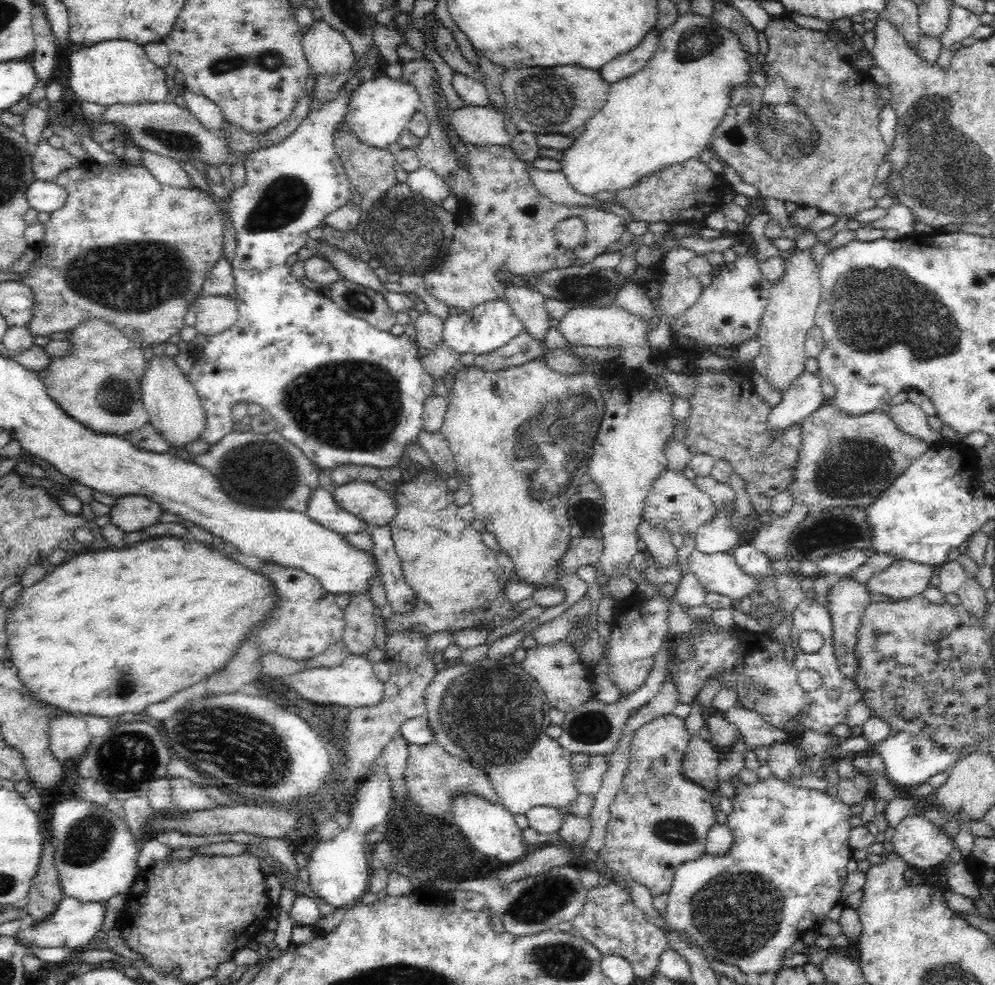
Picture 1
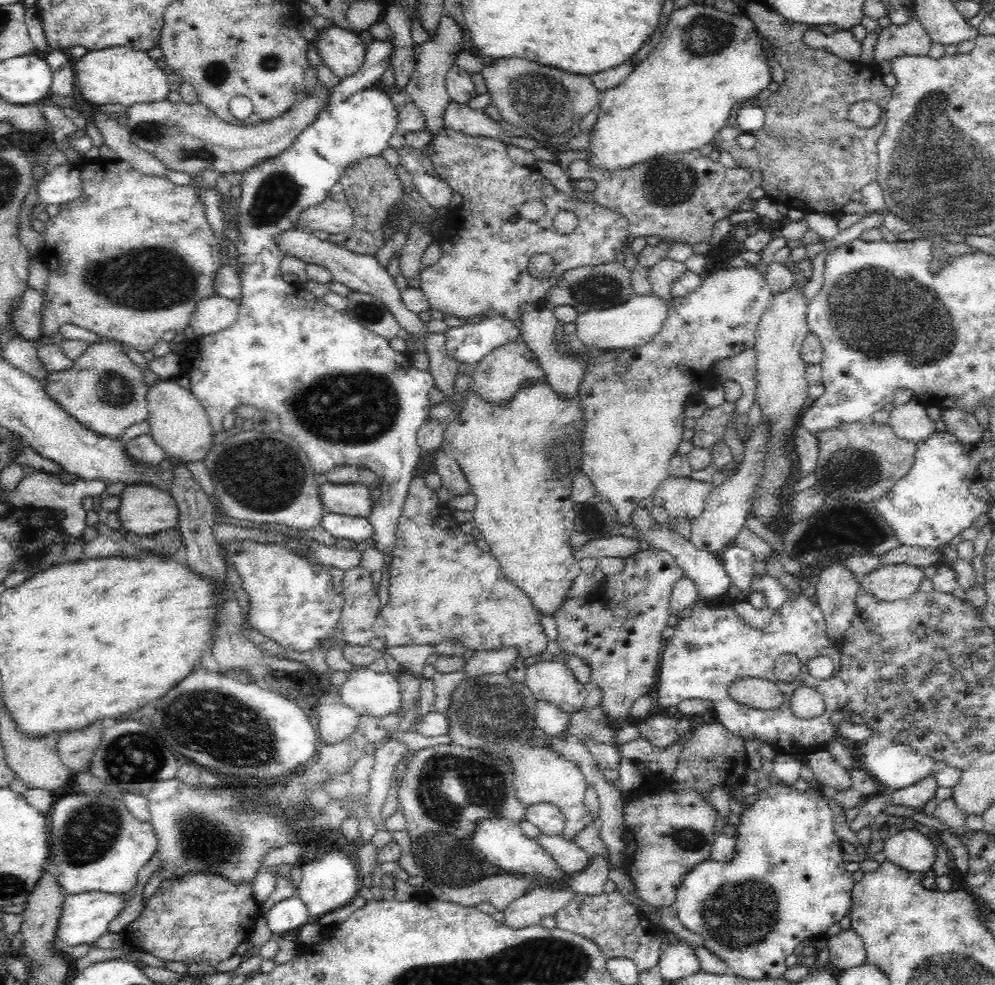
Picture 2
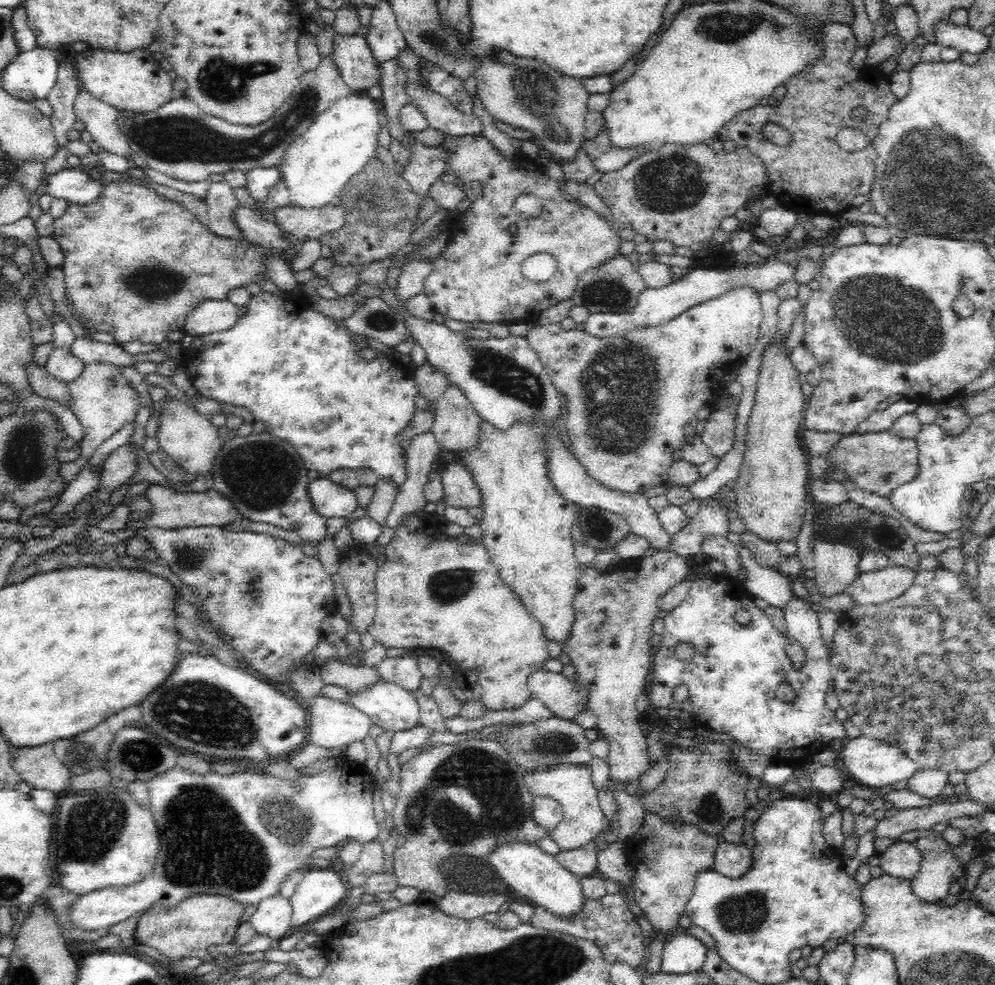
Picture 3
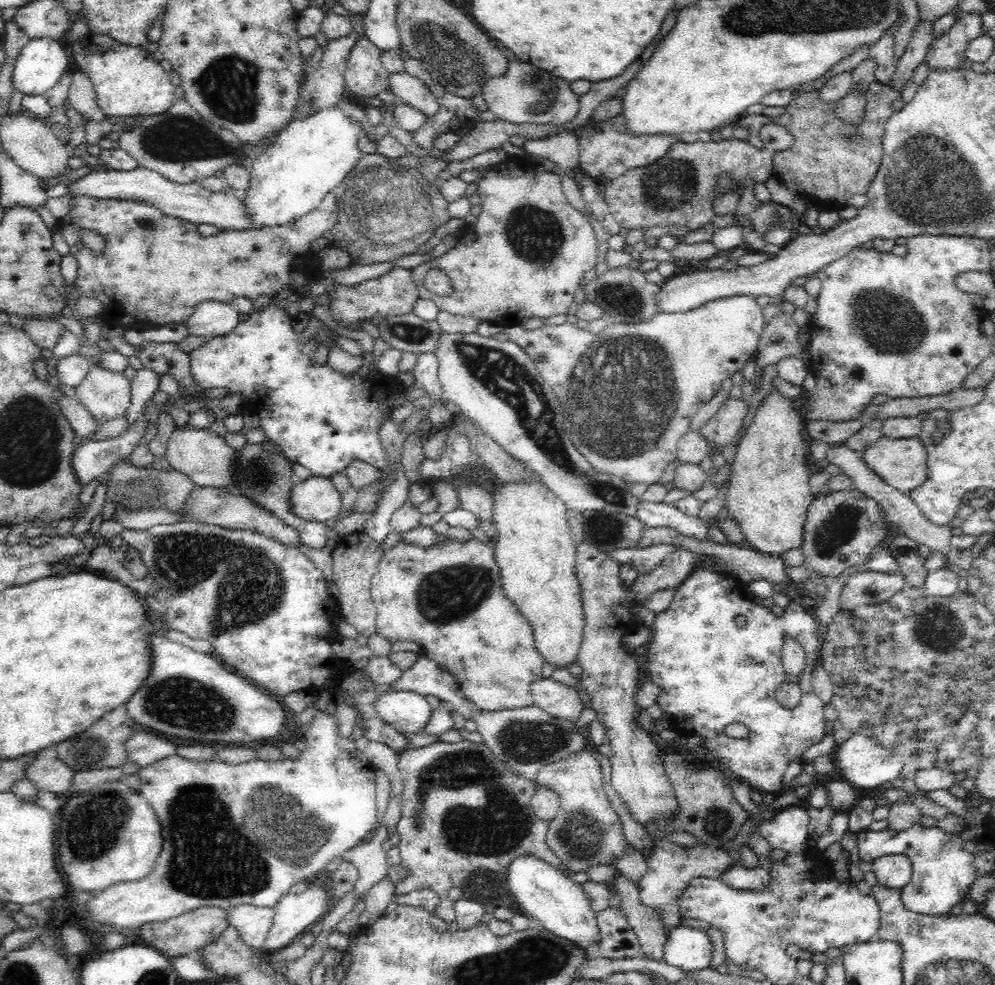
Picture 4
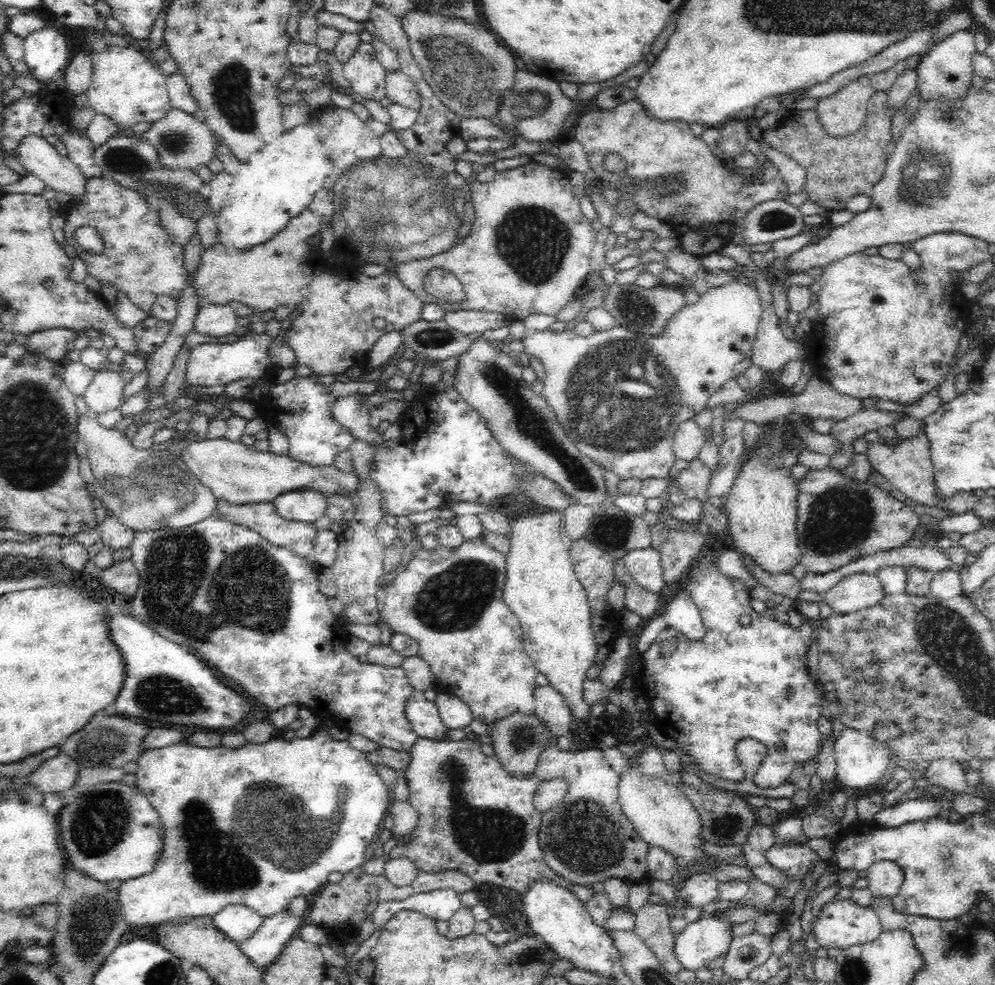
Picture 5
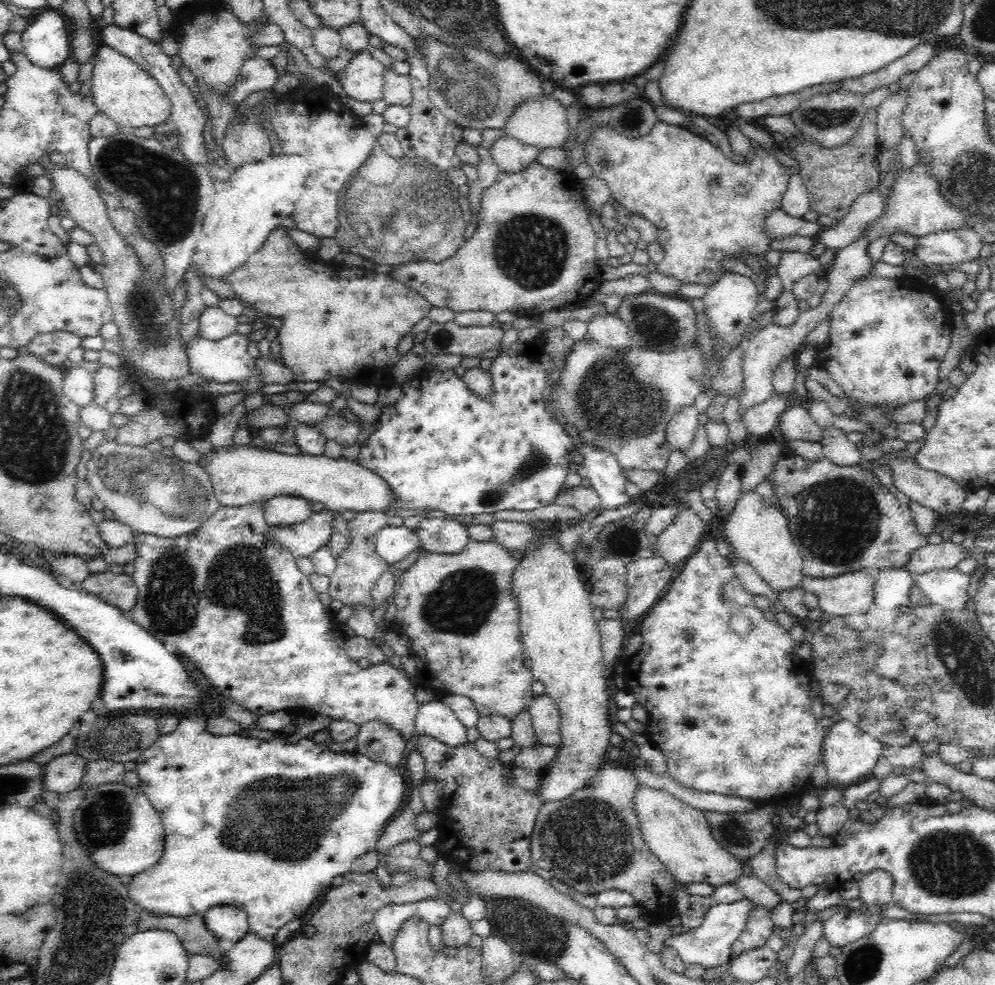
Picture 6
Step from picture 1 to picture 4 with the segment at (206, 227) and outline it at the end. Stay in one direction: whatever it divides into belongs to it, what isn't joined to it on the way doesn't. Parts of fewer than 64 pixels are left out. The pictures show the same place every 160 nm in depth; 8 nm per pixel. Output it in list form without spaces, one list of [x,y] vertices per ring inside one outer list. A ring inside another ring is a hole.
[[[330,191],[312,212],[305,214],[304,216],[298,217],[296,222],[290,226],[263,226],[261,229],[255,228],[250,231],[234,232],[234,231],[220,231],[220,234],[216,236],[208,236],[204,238],[199,233],[198,225],[190,224],[186,220],[181,220],[176,217],[166,216],[159,208],[152,206],[151,204],[145,203],[144,201],[133,201],[133,200],[118,200],[118,199],[92,199],[92,197],[79,196],[78,198],[71,199],[71,208],[69,213],[62,217],[57,223],[59,232],[62,233],[62,237],[66,239],[66,243],[70,246],[70,255],[76,259],[78,265],[78,274],[76,279],[72,283],[72,287],[78,290],[79,298],[92,298],[98,300],[103,305],[102,314],[100,318],[107,320],[113,326],[120,328],[134,328],[136,330],[148,330],[151,328],[158,328],[169,323],[184,323],[185,320],[192,314],[193,308],[205,302],[206,300],[214,300],[222,303],[231,303],[234,298],[238,296],[244,296],[248,299],[257,298],[262,294],[266,294],[273,298],[281,290],[282,287],[291,286],[290,272],[292,271],[304,271],[304,274],[308,278],[316,271],[315,265],[315,254],[311,253],[311,244],[323,237],[323,235],[332,230],[334,225],[338,223],[338,209],[337,200],[335,193]],[[81,231],[94,231],[98,235],[101,235],[106,240],[104,252],[100,255],[94,255],[92,250],[85,246],[81,240]]]

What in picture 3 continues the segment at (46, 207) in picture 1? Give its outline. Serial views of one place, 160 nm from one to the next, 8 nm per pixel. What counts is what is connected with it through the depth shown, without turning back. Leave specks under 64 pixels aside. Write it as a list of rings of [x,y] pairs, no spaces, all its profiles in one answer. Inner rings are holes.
[[[69,166],[49,176],[46,194],[54,199],[64,199],[72,204],[88,204],[96,200],[102,185],[90,177],[87,169]]]

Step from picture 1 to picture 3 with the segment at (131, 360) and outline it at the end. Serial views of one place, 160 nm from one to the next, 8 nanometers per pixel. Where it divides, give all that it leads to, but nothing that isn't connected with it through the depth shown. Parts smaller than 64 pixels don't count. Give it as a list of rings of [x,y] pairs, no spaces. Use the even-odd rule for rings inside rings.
[[[91,363],[85,364],[83,367],[83,372],[72,382],[67,382],[66,387],[68,387],[68,406],[71,411],[75,414],[84,432],[84,436],[81,440],[81,453],[78,455],[76,461],[69,463],[62,463],[60,465],[60,470],[58,475],[62,477],[62,483],[64,483],[64,488],[60,492],[59,496],[54,496],[54,498],[44,498],[40,503],[34,504],[29,508],[22,509],[22,514],[19,517],[20,522],[25,522],[25,519],[30,518],[30,516],[36,515],[46,515],[51,513],[58,504],[60,504],[61,494],[63,490],[76,478],[76,475],[83,471],[86,466],[88,466],[89,460],[92,458],[94,451],[102,444],[105,443],[113,434],[116,434],[125,424],[133,423],[136,420],[138,414],[138,409],[140,408],[142,402],[140,402],[140,395],[142,390],[138,390],[131,386],[130,381],[125,378],[124,374],[120,372],[120,368],[106,363]]]

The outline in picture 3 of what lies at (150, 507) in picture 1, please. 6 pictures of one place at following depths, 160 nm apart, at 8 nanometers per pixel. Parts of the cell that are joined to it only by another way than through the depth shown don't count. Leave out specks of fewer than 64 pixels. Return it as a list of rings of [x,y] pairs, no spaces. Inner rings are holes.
[[[149,485],[142,493],[149,501],[152,511],[144,518],[144,520],[129,520],[125,528],[130,531],[144,531],[149,528],[192,528],[198,526],[222,526],[228,524],[236,518],[242,518],[242,515],[233,508],[228,498],[210,488],[209,491],[192,493],[178,493],[172,487],[162,485]]]

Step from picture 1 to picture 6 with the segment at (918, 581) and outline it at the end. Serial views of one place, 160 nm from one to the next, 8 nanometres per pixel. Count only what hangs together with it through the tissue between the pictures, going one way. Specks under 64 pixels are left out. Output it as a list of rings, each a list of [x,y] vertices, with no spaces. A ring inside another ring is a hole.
[[[862,569],[821,579],[802,574],[801,587],[814,592],[821,610],[831,616],[866,614],[875,597],[875,580]]]

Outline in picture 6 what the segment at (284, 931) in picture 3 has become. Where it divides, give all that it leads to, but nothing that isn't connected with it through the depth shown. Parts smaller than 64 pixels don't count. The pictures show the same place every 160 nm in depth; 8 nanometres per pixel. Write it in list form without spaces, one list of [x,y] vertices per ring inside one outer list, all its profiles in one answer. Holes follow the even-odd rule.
[[[228,905],[212,907],[204,915],[204,920],[208,930],[226,945],[238,942],[249,933],[248,915],[243,908]]]

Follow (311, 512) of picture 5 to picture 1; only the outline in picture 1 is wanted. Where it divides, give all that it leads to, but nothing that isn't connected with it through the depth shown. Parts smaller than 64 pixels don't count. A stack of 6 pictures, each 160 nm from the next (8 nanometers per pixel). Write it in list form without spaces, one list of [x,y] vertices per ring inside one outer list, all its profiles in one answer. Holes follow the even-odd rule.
[[[356,480],[332,487],[334,500],[368,525],[390,524],[397,515],[398,504],[392,492],[375,487],[373,483]]]

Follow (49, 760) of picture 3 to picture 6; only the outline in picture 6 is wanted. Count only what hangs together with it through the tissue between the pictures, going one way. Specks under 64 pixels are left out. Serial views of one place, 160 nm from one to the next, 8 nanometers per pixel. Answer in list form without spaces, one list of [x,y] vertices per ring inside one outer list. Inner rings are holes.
[[[74,752],[57,756],[43,766],[44,788],[58,794],[75,791],[80,787],[86,764]]]

